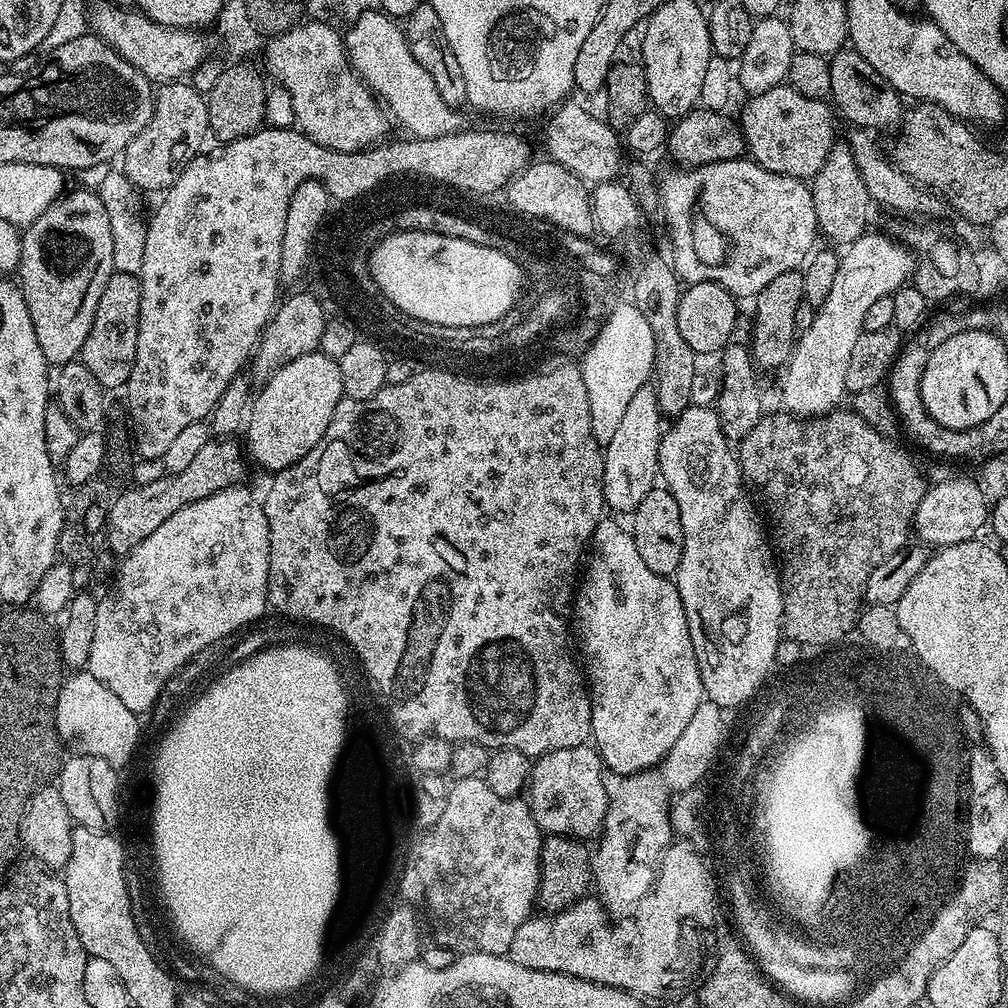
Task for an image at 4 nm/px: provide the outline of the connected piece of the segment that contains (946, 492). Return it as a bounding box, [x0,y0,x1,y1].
[914,476,990,549]

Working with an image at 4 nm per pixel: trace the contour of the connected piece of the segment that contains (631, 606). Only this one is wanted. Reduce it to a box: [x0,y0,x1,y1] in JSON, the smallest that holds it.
[574,531,705,778]

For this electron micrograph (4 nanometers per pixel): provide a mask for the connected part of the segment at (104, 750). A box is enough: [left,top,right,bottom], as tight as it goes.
[56,670,140,766]

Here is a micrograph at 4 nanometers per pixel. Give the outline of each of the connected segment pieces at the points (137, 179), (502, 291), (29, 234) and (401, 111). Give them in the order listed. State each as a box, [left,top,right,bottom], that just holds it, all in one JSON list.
[[122,82,209,190],[368,231,526,327],[18,190,114,366],[343,10,465,140]]

